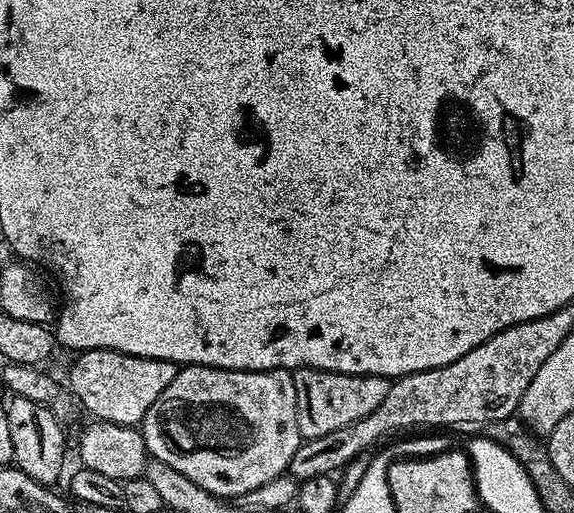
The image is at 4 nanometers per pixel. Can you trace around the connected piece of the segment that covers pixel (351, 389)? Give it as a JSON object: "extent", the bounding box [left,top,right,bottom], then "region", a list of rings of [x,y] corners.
{"extent":[294,369,392,441],"region":[[[323,369],[297,370],[294,382],[296,423],[300,423],[300,435],[307,441],[320,439],[320,435],[340,431],[340,427],[348,427],[348,423],[356,423],[356,419],[372,415],[372,411],[384,403],[384,395],[388,395],[392,384],[391,378],[380,375],[348,375]]]}

